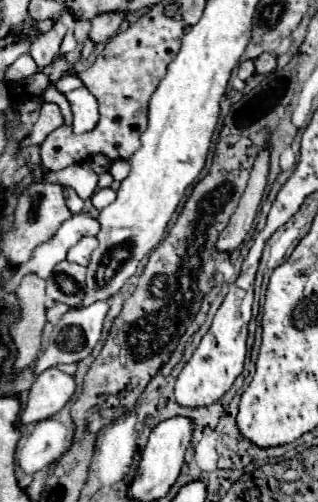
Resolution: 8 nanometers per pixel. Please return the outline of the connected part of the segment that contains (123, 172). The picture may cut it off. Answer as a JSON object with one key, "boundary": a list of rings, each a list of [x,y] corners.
{"boundary":[[[118,160],[118,162],[114,162],[114,164],[110,166],[110,170],[108,170],[108,172],[112,174],[112,178],[114,178],[114,180],[122,182],[122,180],[130,174],[130,164],[128,164],[126,160]]]}

